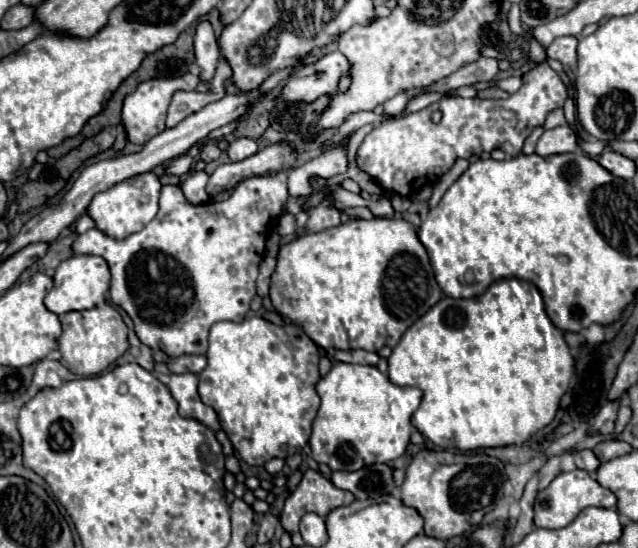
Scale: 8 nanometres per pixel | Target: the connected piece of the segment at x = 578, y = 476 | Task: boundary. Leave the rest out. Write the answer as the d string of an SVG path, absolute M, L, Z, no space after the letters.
M574 469L570 473L560 473L544 491L538 493L536 507L534 507L534 525L546 527L546 529L560 529L560 527L572 523L574 517L586 507L612 509L614 505L616 505L616 495L612 491L602 489L602 485L596 479L592 479L586 471Z

